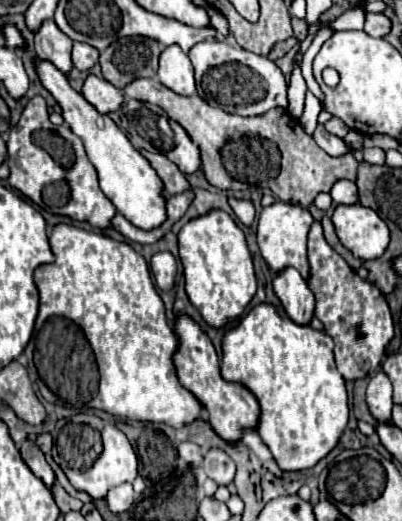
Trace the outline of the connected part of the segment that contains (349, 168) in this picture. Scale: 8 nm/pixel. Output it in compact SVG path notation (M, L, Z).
M134 79L130 85L126 85L124 95L162 107L170 119L174 119L176 123L180 123L186 129L190 139L200 149L204 177L208 179L210 185L214 185L218 189L248 189L250 185L258 185L258 187L270 189L282 201L308 207L318 193L322 193L322 191L328 193L330 185L334 185L334 181L338 181L338 179L356 181L358 161L354 159L354 155L344 153L342 157L330 157L328 153L322 153L322 149L318 149L318 145L314 145L314 139L308 133L304 133L298 119L292 117L284 109L272 109L270 113L264 113L260 117L240 117L240 115L232 115L222 109L210 107L198 95L190 95L190 97L176 95L174 91L164 87L158 79Z

